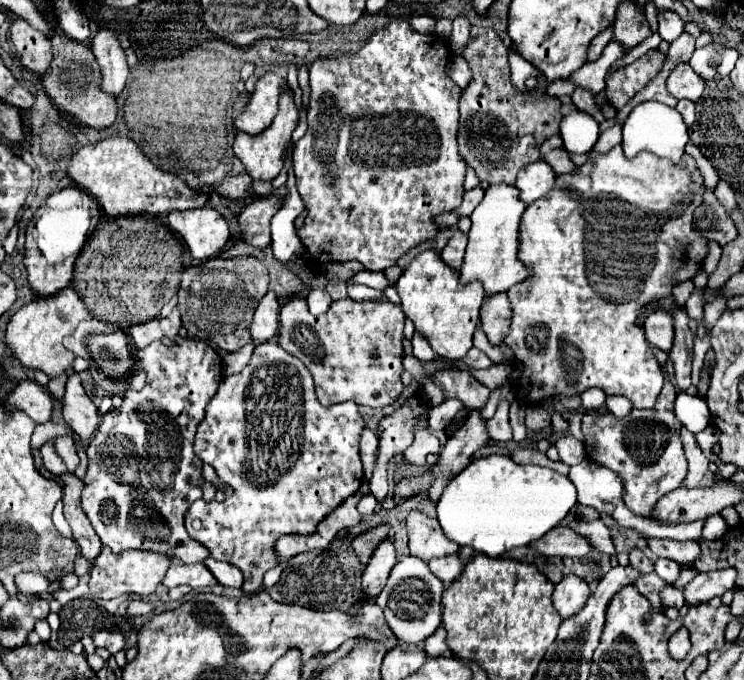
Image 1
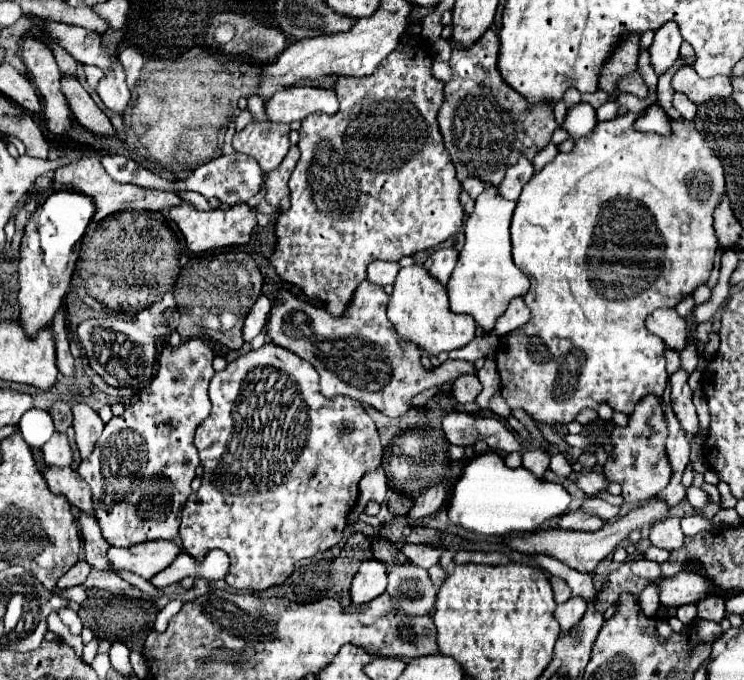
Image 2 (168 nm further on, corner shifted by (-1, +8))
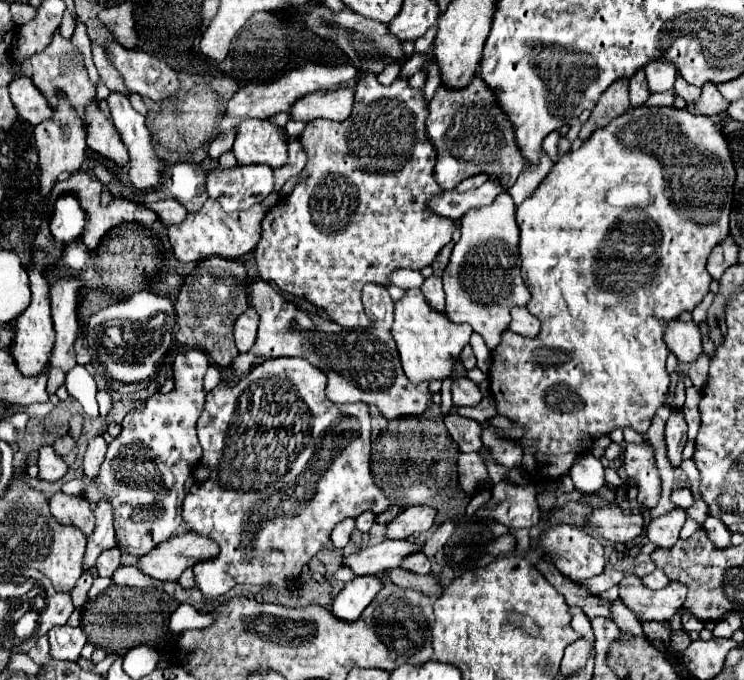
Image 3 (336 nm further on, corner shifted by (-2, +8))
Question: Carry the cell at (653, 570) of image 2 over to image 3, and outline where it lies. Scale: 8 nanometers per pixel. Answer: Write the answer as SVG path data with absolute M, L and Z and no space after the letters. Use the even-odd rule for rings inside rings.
M656 569L656 571L652 571L650 575L646 575L646 577L642 579L642 583L644 583L648 589L662 589L662 587L666 587L666 585L670 583L670 579L668 579L660 569Z

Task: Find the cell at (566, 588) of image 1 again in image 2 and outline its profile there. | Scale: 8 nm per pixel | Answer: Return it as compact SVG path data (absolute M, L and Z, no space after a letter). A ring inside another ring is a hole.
M573 595L573 597L569 597L569 601L557 605L555 617L557 617L561 629L563 631L569 631L583 617L585 609L587 609L585 601L581 601L581 597L577 597L577 595Z

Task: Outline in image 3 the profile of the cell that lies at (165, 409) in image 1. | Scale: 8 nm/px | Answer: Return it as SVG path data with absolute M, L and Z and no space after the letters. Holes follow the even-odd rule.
M182 351L174 361L174 389L168 395L156 393L148 397L144 411L130 411L120 437L108 445L100 475L94 483L104 499L112 503L118 545L130 555L146 555L170 539L182 523L182 515L176 509L184 501L184 483L190 477L190 465L202 457L196 421L206 401L202 379L208 367L210 363L204 351ZM156 469L160 477L156 477Z

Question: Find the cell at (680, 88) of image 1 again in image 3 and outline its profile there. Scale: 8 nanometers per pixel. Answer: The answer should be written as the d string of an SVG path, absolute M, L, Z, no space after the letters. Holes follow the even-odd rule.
M706 85L702 87L702 97L696 103L690 103L688 109L694 113L702 113L702 115L716 115L728 109L728 101L718 93L716 85Z

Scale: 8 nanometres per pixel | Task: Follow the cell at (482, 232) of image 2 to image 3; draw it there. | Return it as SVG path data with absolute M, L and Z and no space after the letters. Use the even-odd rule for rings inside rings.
M508 193L498 195L498 197L496 197L490 205L486 205L486 207L480 207L480 209L476 209L476 211L466 213L466 215L460 219L460 231L462 231L460 241L454 245L452 255L450 255L450 261L448 261L448 265L446 265L444 273L442 273L442 283L444 283L444 293L446 293L446 317L448 317L452 323L468 323L468 325L474 329L474 333L482 335L482 339L486 341L486 347L488 347L488 349L496 349L496 347L500 345L500 335L508 329L512 307L526 307L528 301L530 301L530 291L528 291L528 287L526 287L526 283L524 283L524 279L522 279L522 275L520 275L520 257L518 257L518 223L514 221L514 217L516 217L516 205L514 205L514 201L512 201L512 197L510 197Z

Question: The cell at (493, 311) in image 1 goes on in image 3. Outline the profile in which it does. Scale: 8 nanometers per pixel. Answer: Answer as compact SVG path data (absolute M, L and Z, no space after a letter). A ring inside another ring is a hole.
M514 307L510 331L518 333L522 337L536 337L540 331L540 321L534 315L530 315L526 307Z

